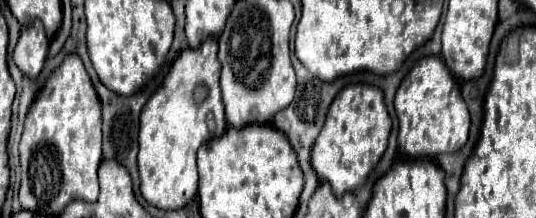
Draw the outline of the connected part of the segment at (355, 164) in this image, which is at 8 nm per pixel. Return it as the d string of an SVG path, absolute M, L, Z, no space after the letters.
M369 84L347 86L337 94L333 106L329 106L329 118L313 144L313 170L321 180L333 186L337 196L343 196L365 182L387 148L389 132L391 120L383 102L383 92Z

